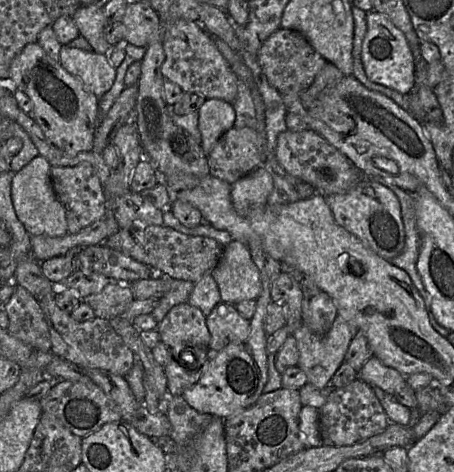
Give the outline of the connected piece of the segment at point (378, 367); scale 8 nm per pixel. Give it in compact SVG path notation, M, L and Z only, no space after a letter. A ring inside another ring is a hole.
M371 356L361 370L358 378L370 386L377 386L395 395L406 384L406 376L398 370L386 366L376 356Z

